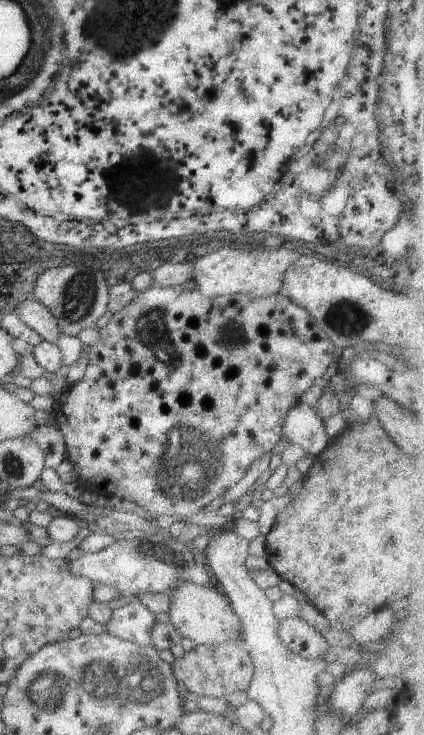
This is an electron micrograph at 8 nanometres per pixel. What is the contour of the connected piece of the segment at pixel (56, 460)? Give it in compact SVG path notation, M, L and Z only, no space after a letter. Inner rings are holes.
M36 425L27 434L44 451L46 468L56 470L68 457L67 448L62 433L49 425Z

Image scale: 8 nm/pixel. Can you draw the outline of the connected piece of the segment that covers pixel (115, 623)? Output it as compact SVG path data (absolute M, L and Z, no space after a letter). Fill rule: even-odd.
M132 602L119 609L114 609L112 616L104 625L104 632L128 642L136 642L140 646L152 646L150 630L156 624L156 616L140 602Z

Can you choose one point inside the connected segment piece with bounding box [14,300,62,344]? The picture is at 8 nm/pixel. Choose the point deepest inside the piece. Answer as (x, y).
(33, 313)

